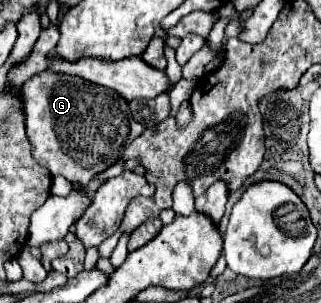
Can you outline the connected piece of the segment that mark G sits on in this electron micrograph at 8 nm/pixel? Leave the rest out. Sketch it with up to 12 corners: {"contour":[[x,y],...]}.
{"contour":[[81,77],[23,83],[33,157],[87,183],[143,133]]}

